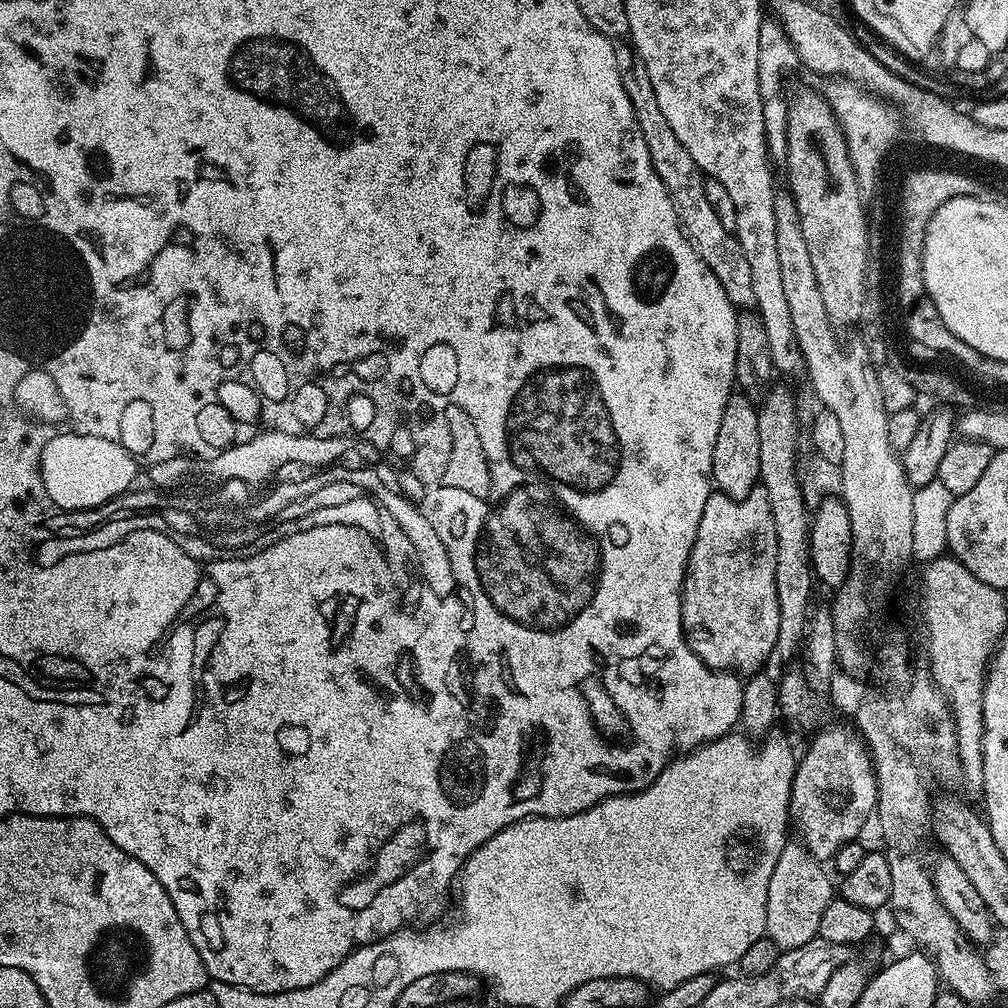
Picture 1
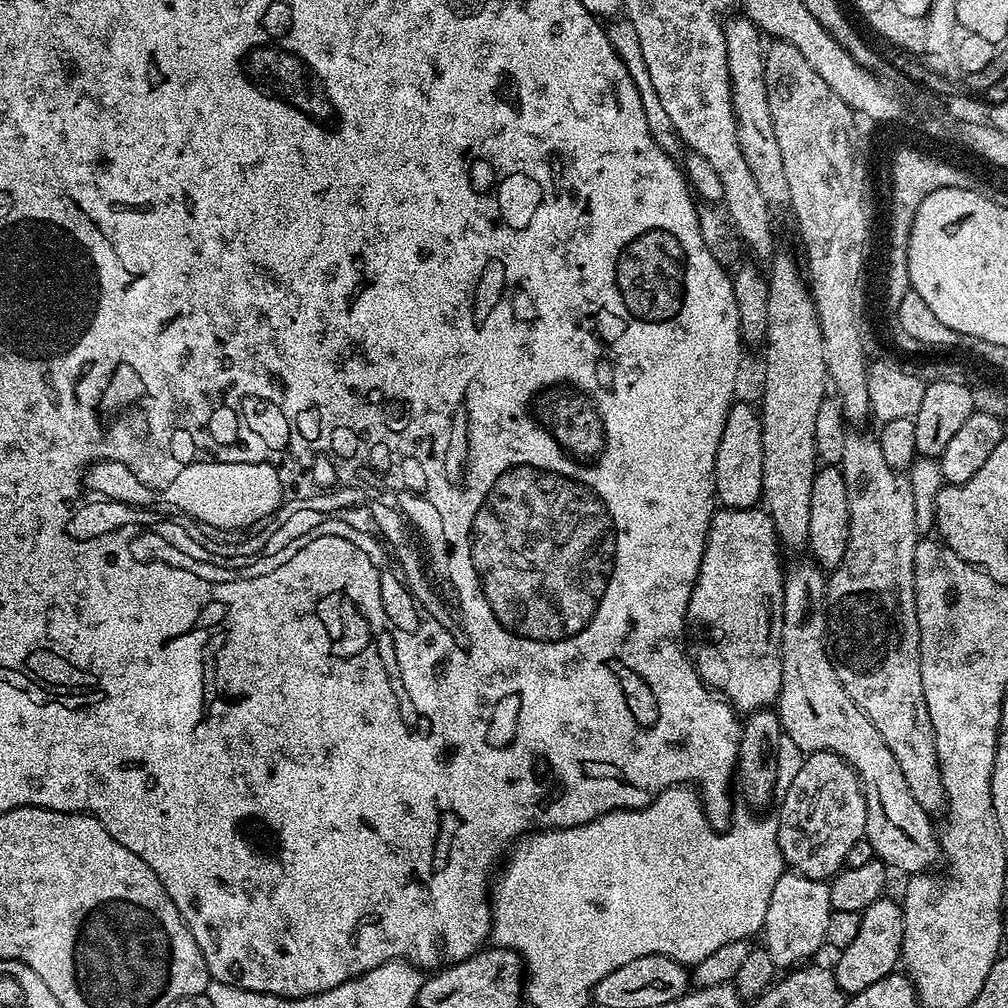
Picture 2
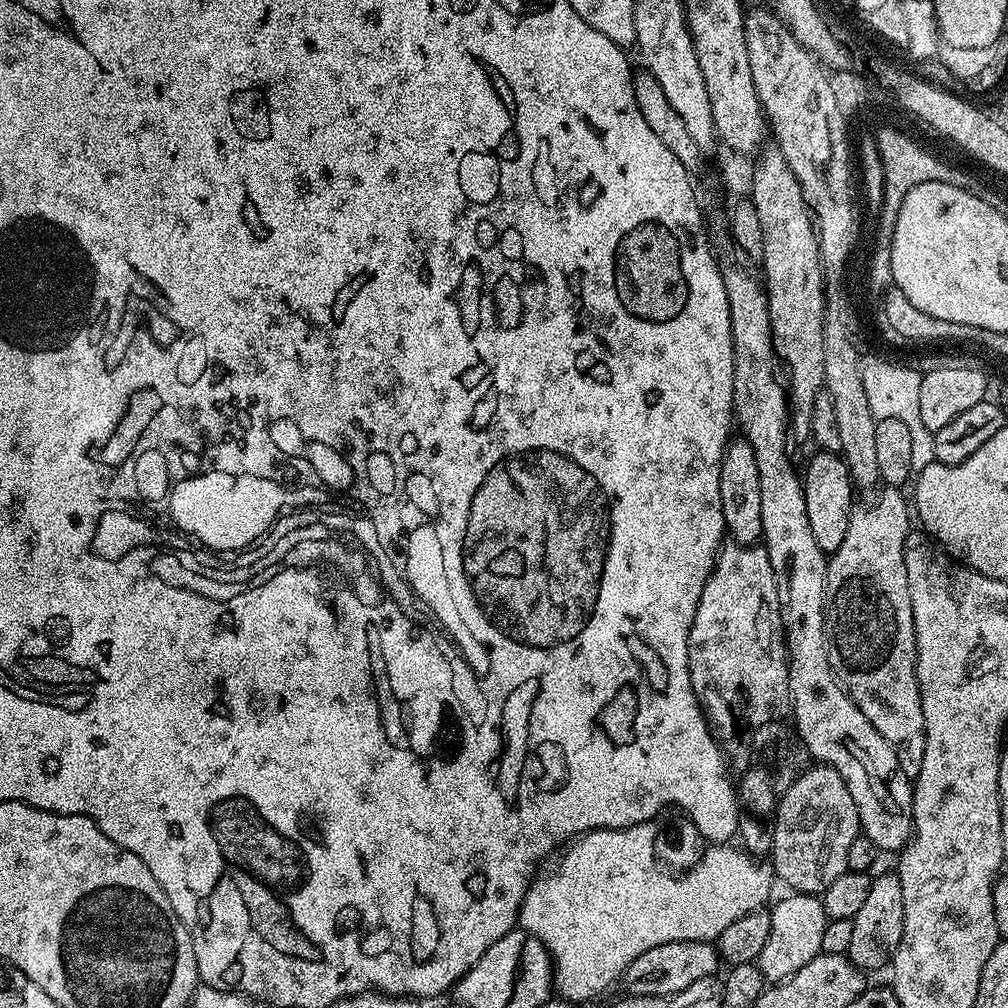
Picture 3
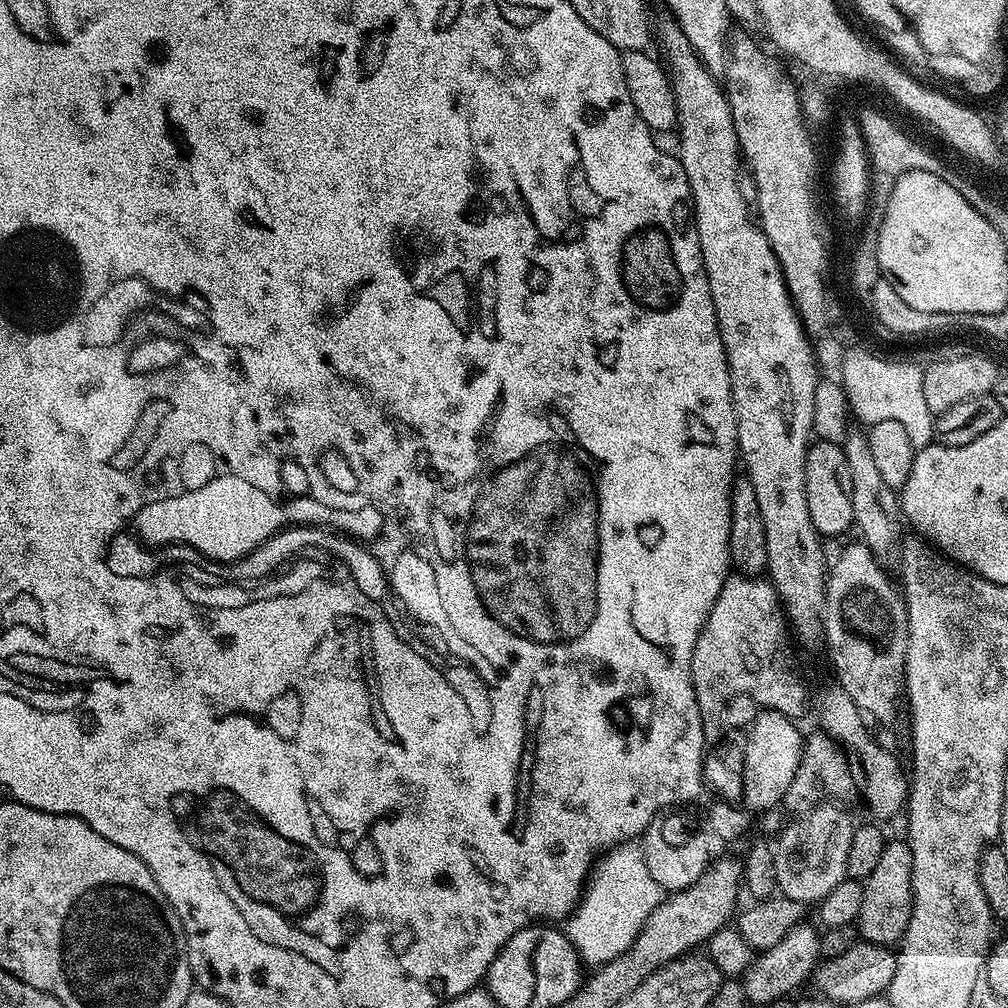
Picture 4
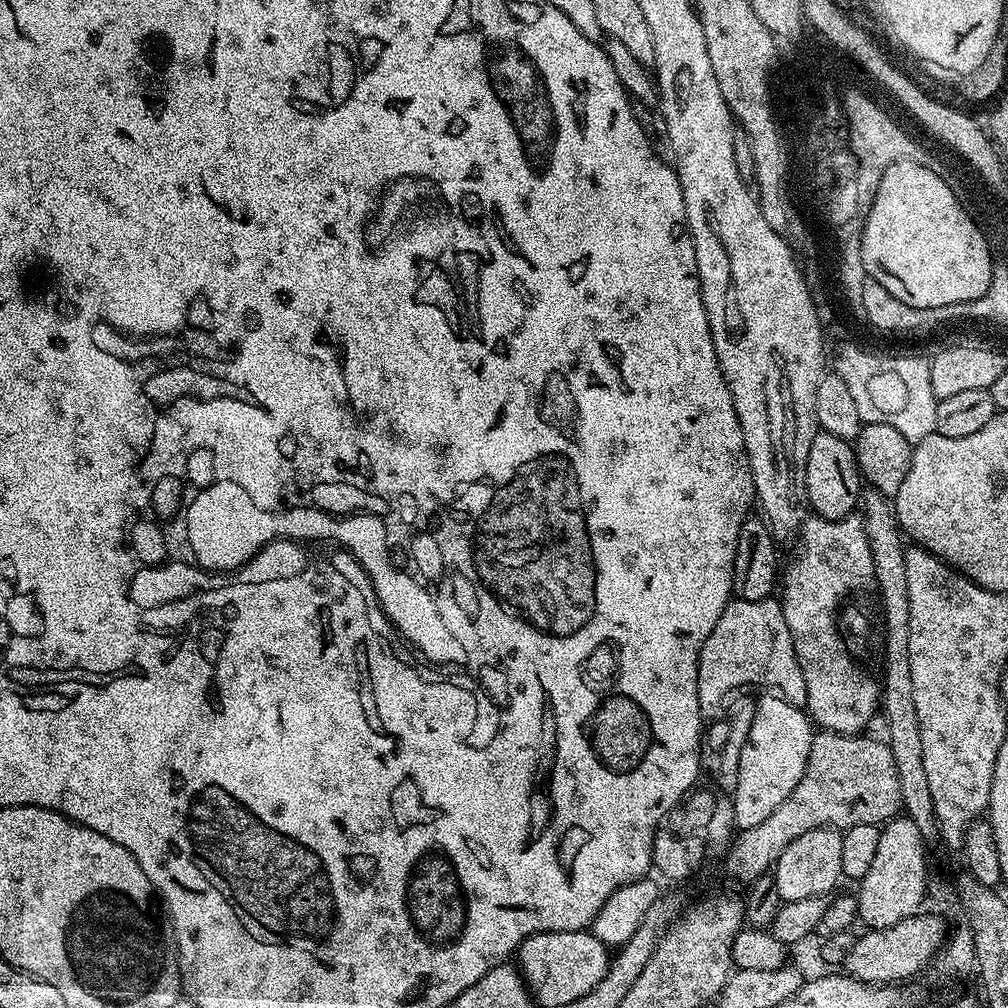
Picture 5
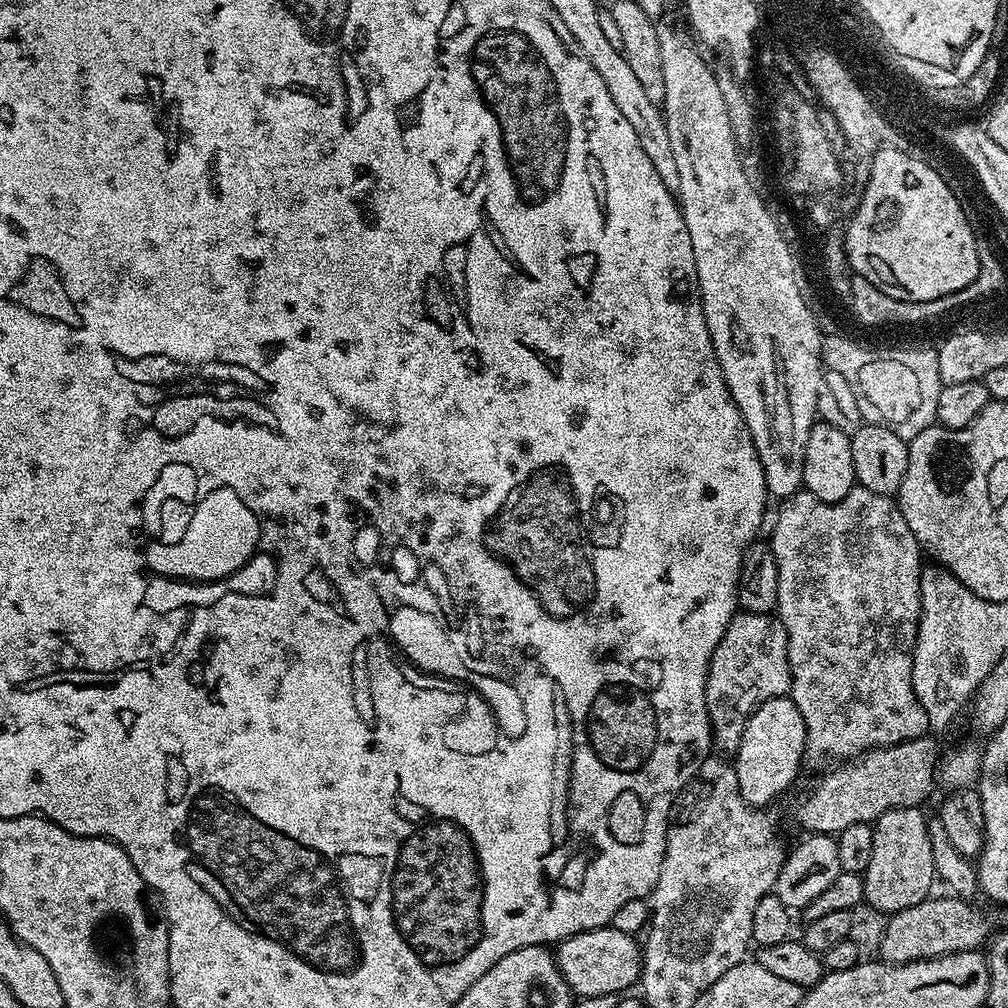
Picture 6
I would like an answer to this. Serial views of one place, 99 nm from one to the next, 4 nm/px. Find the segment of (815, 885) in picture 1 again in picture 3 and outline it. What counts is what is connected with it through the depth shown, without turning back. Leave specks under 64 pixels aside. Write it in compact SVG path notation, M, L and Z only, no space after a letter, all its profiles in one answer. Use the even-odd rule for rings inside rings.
M788 894L785 900L774 904L770 908L770 938L766 938L766 946L762 946L758 961L760 972L769 985L783 984L798 970L802 970L806 962L820 955L822 930L829 922L821 897L816 894Z

